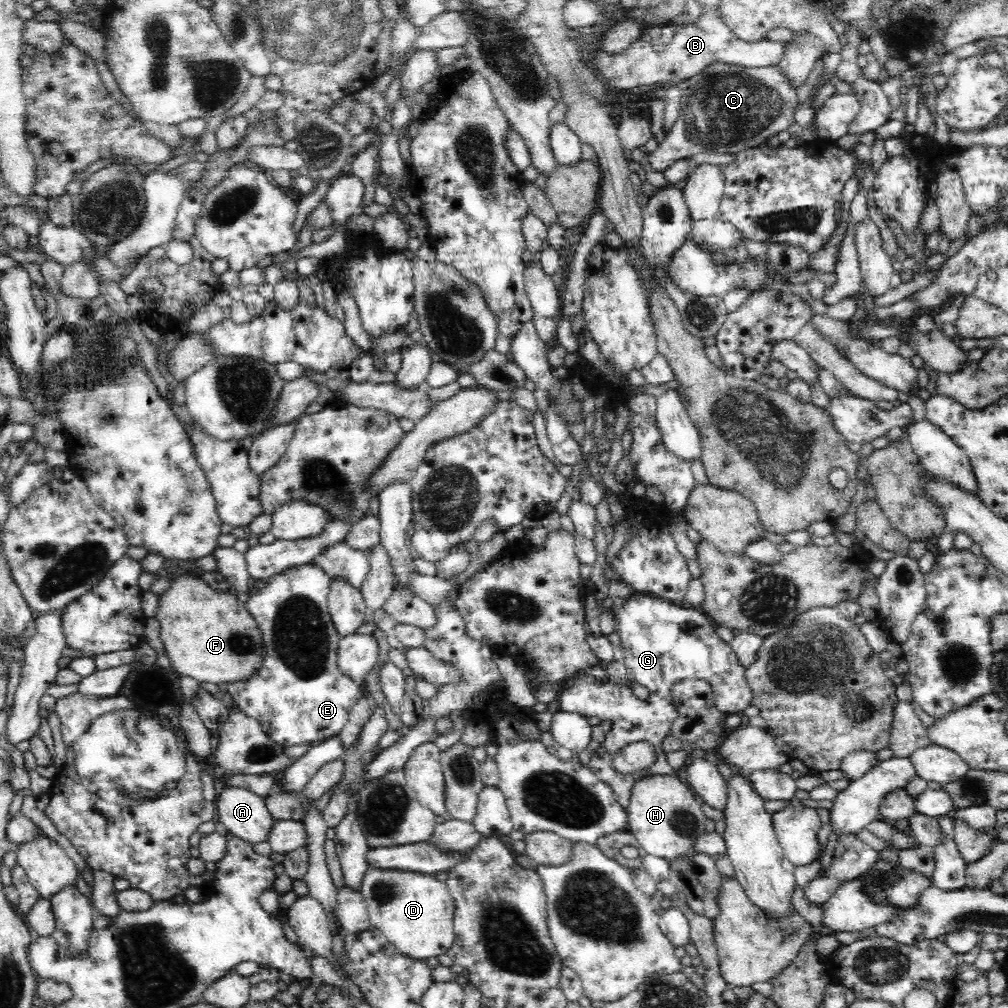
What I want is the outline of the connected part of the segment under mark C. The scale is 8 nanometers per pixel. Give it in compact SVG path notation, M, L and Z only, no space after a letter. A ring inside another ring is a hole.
M716 61L687 80L689 86L683 90L678 118L657 148L648 154L655 171L664 172L671 164L698 152L732 154L761 146L772 134L795 122L798 85L792 86L778 65L748 68Z

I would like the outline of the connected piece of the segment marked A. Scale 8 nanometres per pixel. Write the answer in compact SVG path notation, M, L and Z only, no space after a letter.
M226 785L214 801L217 812L215 820L222 822L228 833L241 837L242 840L252 845L266 841L270 834L271 819L265 805L265 797L237 785Z

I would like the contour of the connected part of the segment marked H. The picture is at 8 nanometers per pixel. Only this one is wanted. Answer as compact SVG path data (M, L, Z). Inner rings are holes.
M674 774L642 776L640 780L635 780L631 785L630 802L626 808L627 812L627 829L638 839L639 847L641 847L647 855L658 856L670 862L680 857L686 857L696 852L692 848L694 840L698 840L698 836L702 836L706 832L704 823L708 819L699 804L696 801L695 793L691 787L684 784L679 777Z

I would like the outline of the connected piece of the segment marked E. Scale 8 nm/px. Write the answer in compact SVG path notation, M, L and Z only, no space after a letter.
M220 546L216 547L212 553L217 558L216 571L224 575L237 591L248 591L246 608L258 623L264 647L262 660L259 660L259 665L251 676L247 680L231 681L228 684L230 702L236 702L238 710L244 715L258 720L266 735L284 748L300 746L300 744L315 745L331 736L339 735L348 723L349 712L359 701L360 683L352 681L338 667L338 648L341 638L329 613L327 596L330 578L327 578L320 567L310 562L297 567L288 567L284 572L272 575L266 587L249 590L248 580L251 576L247 570L245 553L235 550L234 547Z

